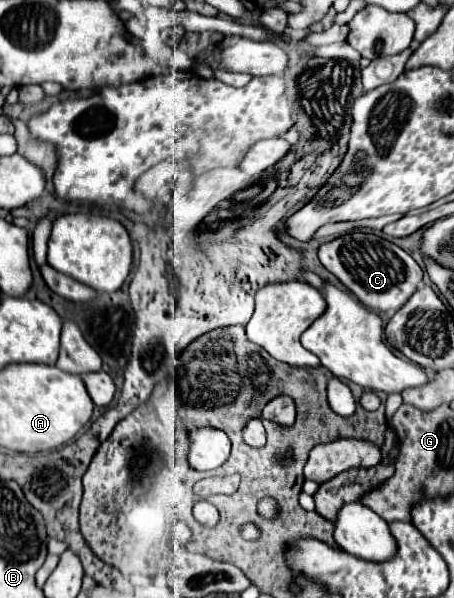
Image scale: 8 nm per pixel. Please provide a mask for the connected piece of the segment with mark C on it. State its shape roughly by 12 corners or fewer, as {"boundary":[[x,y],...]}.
{"boundary":[[368,233],[324,243],[322,265],[366,307],[398,311],[422,267]]}

